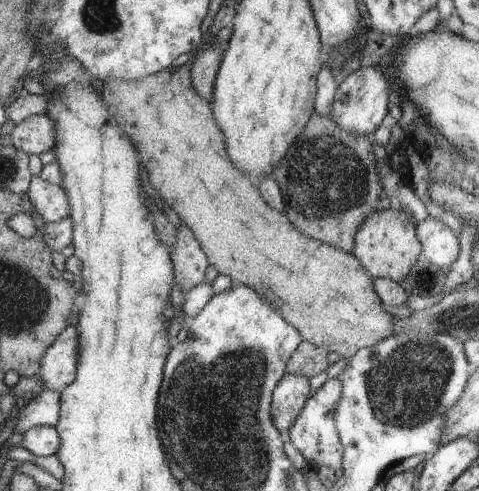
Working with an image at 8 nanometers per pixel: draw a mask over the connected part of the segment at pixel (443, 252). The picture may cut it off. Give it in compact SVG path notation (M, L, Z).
M429 216L417 223L416 236L422 244L421 258L447 270L456 262L460 245L456 234L438 218Z

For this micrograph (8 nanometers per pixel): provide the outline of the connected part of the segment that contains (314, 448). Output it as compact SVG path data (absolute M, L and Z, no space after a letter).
M338 378L328 379L315 394L308 398L302 412L298 414L298 418L292 422L288 430L290 443L299 450L307 462L306 469L318 471L324 467L333 473L342 467L344 450L334 420L340 398L342 398L342 382Z

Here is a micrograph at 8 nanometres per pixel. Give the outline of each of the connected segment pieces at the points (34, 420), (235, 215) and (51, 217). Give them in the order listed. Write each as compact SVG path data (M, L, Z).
M43 390L38 396L27 401L18 413L14 433L25 433L33 426L55 427L60 418L60 393Z
M192 56L184 66L171 65L164 70L160 70L160 72L140 79L118 80L116 78L108 78L104 80L104 86L102 86L101 96L104 102L106 102L108 110L112 112L112 116L116 118L116 122L120 124L120 128L124 130L125 134L128 134L128 138L130 138L132 144L136 146L136 150L138 150L138 154L140 154L142 166L144 166L148 172L148 181L150 181L154 190L156 190L156 192L160 194L160 198L162 198L160 201L170 206L170 208L178 214L181 221L182 218L184 218L184 224L190 226L190 232L194 234L194 238L200 243L204 254L206 254L208 258L209 264L212 264L220 275L228 276L234 284L244 284L244 286L256 290L256 294L259 294L260 298L264 297L266 302L270 302L270 304L282 314L282 318L300 333L303 341L324 347L328 352L336 352L340 357L349 360L353 354L356 354L357 350L374 346L381 340L388 338L388 336L392 335L394 317L384 310L384 306L382 306L383 302L378 298L378 294L374 292L374 285L372 284L373 277L364 270L364 267L354 258L354 255L344 252L339 248L332 248L330 244L326 244L325 242L320 242L319 240L304 236L304 234L292 226L290 220L288 220L282 212L270 208L270 206L262 200L262 196L260 196L258 188L252 184L250 176L248 176L246 172L240 172L240 170L232 164L232 159L228 158L228 152L226 152L226 146L224 146L224 134L222 134L222 130L220 130L220 127L216 124L211 102L202 98L200 94L194 90L194 86L192 86L192 60L194 60L194 56Z
M33 176L29 190L28 200L36 208L45 222L60 222L62 218L70 216L68 196L60 185L43 180L40 176Z

